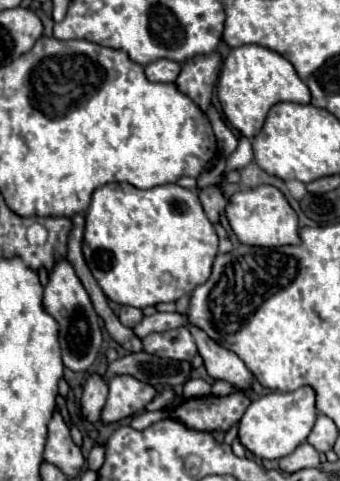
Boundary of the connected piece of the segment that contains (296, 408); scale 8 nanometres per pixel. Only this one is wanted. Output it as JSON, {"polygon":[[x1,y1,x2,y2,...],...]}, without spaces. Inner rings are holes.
{"polygon":[[300,387,290,393,268,393,250,403,244,417,240,419,238,437,246,449,260,459,280,459,290,455,310,435,316,411,316,393,312,387]]}

